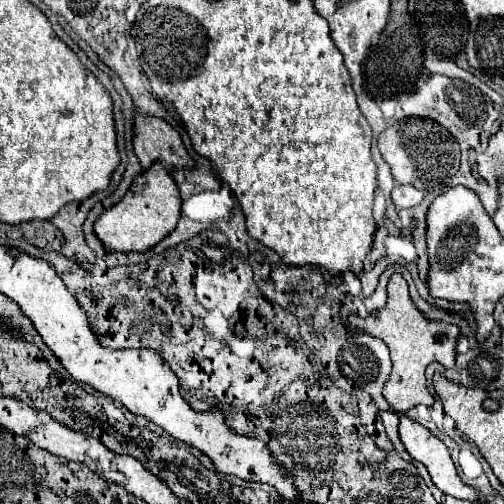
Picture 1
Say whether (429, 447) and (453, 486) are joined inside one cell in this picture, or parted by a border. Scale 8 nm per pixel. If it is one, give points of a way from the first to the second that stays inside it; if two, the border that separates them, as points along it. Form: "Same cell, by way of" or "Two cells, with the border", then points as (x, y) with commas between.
Same cell, by way of (437, 466)

